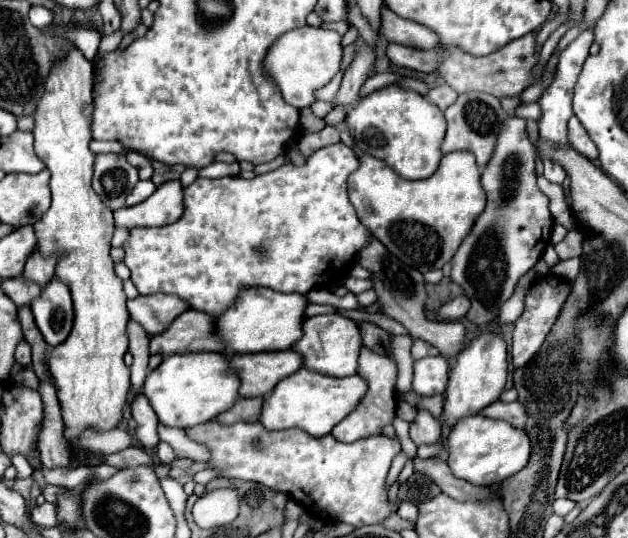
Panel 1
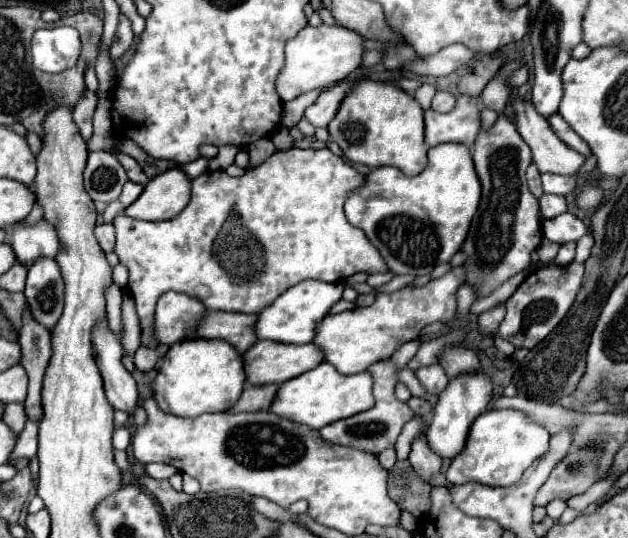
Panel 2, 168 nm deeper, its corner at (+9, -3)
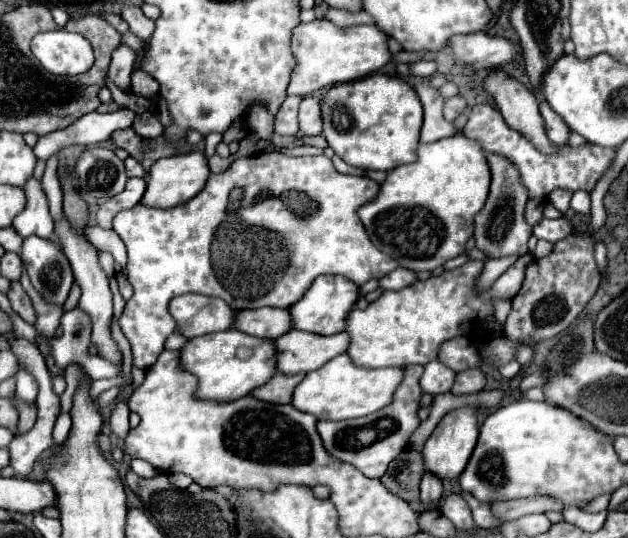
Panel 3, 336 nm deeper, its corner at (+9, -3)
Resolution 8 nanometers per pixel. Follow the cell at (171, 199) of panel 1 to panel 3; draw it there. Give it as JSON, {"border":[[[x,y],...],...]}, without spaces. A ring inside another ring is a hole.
{"border":[[[192,150],[188,154],[160,158],[150,168],[148,188],[146,188],[146,194],[142,198],[142,204],[150,204],[154,208],[172,208],[172,206],[184,204],[186,200],[190,200],[192,196],[196,196],[204,188],[208,176],[210,176],[208,158],[200,150]]]}

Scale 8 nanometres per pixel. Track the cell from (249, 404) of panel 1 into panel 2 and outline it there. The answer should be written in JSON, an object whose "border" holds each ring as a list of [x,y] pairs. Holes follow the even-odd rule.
{"border":[[[270,384],[270,386],[246,386],[242,396],[240,396],[240,400],[228,412],[230,414],[238,414],[238,412],[268,410],[276,390],[278,390],[276,384]]]}

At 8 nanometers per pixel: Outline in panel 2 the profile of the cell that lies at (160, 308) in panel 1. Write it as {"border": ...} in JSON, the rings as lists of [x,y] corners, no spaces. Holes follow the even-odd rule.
{"border":[[[166,292],[158,298],[156,310],[154,310],[154,326],[152,326],[152,336],[158,344],[174,344],[178,340],[186,338],[186,332],[190,332],[190,324],[202,316],[206,308],[178,292]]]}

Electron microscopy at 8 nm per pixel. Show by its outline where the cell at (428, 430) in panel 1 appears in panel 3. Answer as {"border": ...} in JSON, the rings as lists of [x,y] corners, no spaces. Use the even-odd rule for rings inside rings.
{"border":[[[426,472],[422,476],[422,484],[420,484],[420,500],[422,500],[422,504],[424,506],[438,504],[440,498],[442,498],[442,492],[444,492],[442,482],[436,476],[432,476],[432,474]]]}

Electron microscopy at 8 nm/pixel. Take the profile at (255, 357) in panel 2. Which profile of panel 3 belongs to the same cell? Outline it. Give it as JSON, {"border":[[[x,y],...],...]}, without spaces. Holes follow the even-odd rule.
{"border":[[[290,330],[286,336],[276,340],[278,370],[286,374],[314,372],[334,356],[348,350],[350,336],[346,332],[334,336],[318,336],[302,330]]]}

